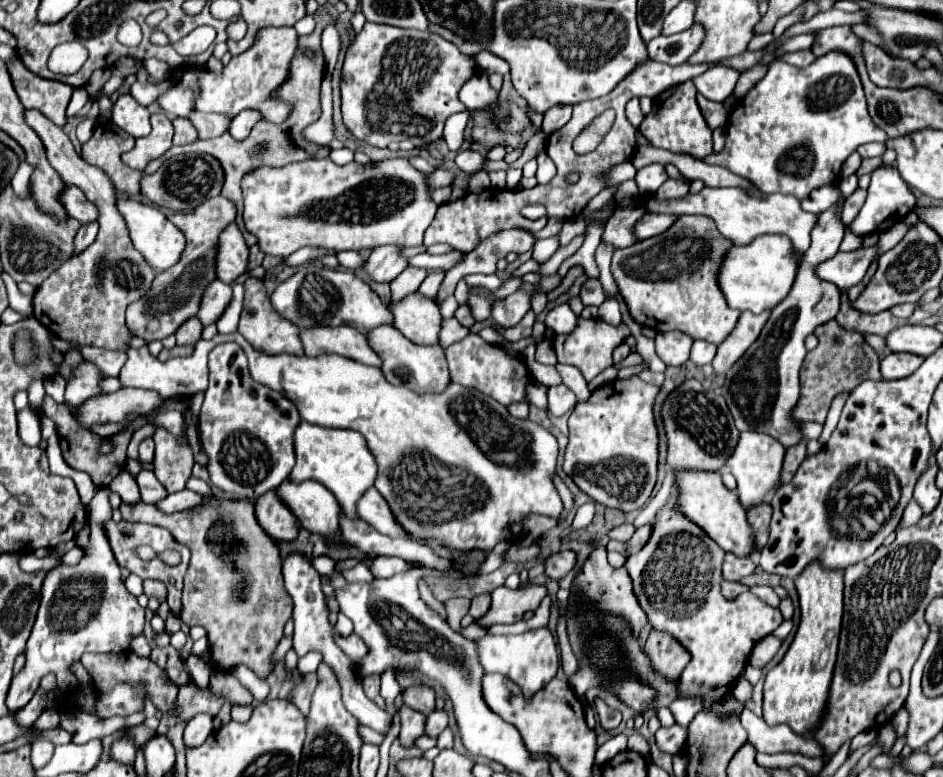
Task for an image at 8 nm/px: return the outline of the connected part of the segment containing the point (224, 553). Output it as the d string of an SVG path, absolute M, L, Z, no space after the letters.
M203 496L201 506L189 508L185 512L163 514L155 506L145 502L139 504L121 504L121 516L125 522L133 524L155 524L167 528L173 538L191 550L191 562L185 574L185 588L183 588L183 610L181 620L187 626L203 626L209 636L211 658L215 660L219 670L233 668L235 664L249 666L259 678L265 678L271 672L271 654L277 648L279 640L283 638L283 628L291 618L293 600L283 586L281 574L281 554L279 544L265 534L255 518L255 506L247 500L231 500L219 496Z

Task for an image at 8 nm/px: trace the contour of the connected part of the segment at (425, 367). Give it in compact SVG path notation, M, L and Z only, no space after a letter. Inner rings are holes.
M379 326L367 338L373 350L377 350L377 354L381 356L381 372L391 384L405 386L417 394L441 394L441 390L445 390L445 386L451 382L441 346L417 346L393 326Z

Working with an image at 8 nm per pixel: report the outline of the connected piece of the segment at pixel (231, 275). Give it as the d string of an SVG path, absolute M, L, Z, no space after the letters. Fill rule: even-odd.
M237 224L227 226L219 238L217 276L225 284L233 284L249 268L249 246L243 240Z

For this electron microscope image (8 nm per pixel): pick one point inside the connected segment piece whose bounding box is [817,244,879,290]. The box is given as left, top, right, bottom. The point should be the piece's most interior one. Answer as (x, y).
(845, 269)

